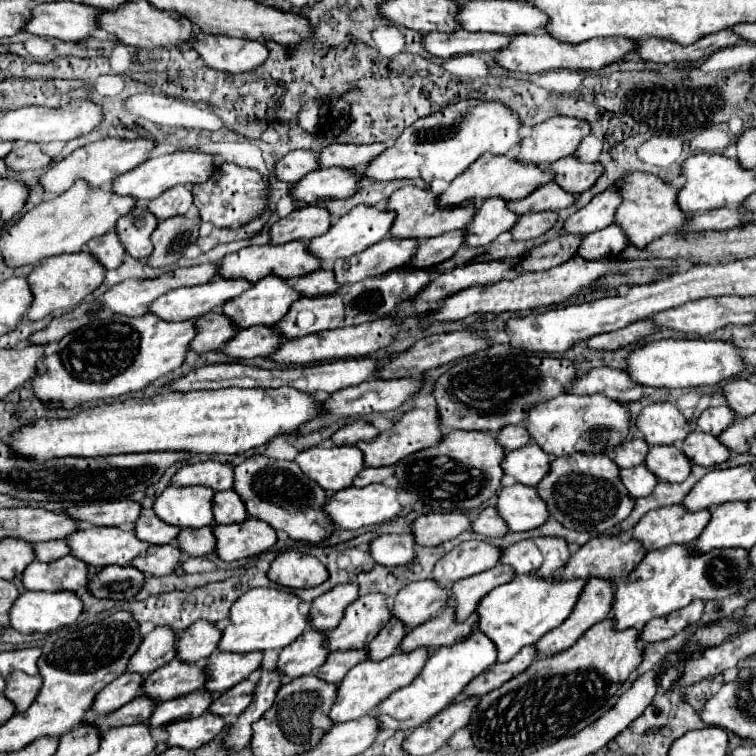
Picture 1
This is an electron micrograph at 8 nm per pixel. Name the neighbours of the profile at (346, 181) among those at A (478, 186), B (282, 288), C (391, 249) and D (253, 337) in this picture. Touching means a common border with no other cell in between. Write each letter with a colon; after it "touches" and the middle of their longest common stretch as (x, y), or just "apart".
A: apart
B: apart
C: apart
D: apart

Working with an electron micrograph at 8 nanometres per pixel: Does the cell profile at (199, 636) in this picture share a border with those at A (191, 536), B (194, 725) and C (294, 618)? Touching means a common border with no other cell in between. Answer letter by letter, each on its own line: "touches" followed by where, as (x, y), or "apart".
A: apart
B: apart
C: touches (219, 639)

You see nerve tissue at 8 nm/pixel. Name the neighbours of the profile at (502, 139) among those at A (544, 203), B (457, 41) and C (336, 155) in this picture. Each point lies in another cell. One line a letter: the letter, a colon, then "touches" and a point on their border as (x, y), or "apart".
A: apart
B: apart
C: touches (372, 158)

